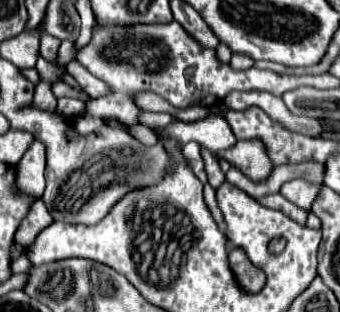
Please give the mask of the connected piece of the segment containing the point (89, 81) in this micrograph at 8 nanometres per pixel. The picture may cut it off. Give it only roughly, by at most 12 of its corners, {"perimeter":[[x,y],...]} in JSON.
{"perimeter":[[77,60],[67,64],[67,72],[91,96],[109,92],[107,84],[95,78]]}

